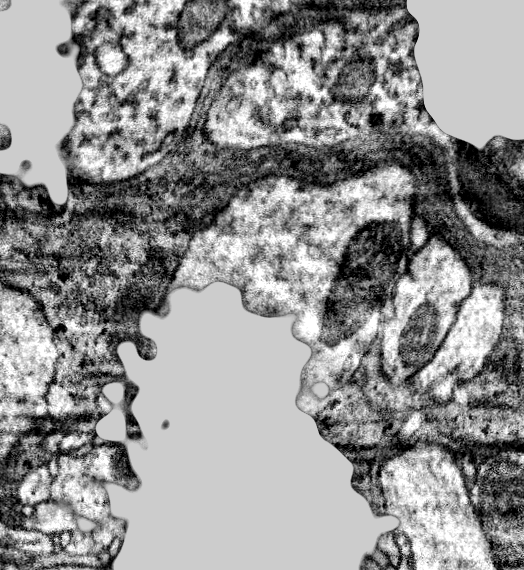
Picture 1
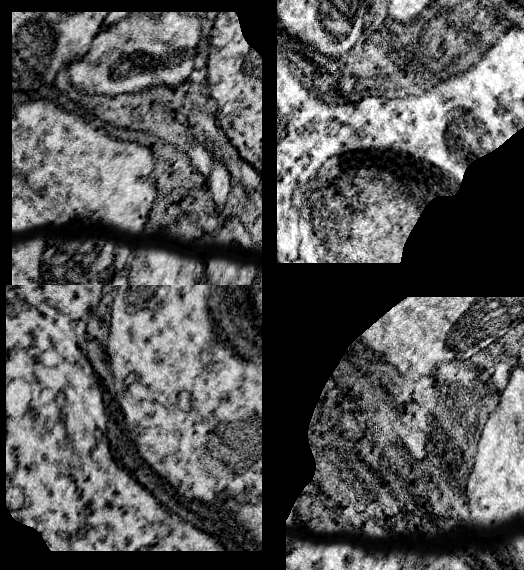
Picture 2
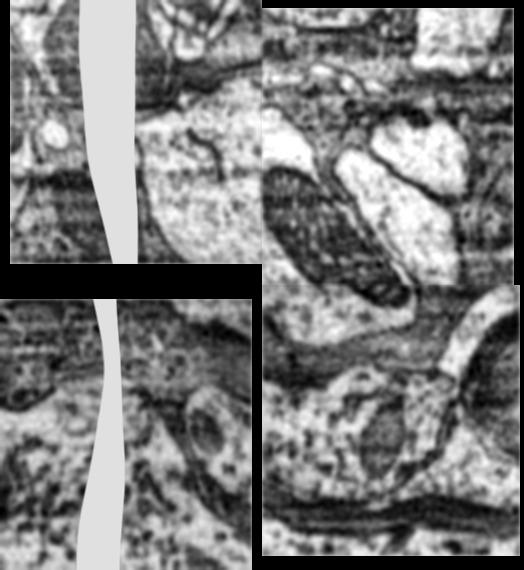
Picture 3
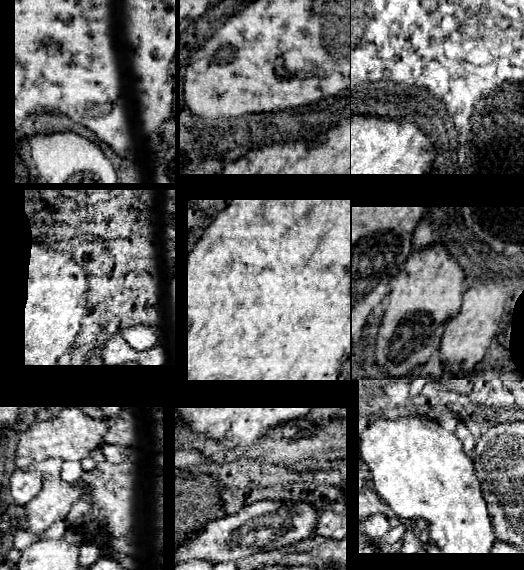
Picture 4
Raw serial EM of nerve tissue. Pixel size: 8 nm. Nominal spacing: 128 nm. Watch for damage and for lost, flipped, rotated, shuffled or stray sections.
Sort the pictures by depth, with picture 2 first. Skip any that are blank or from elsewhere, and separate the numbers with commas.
2, 3, 1, 4

